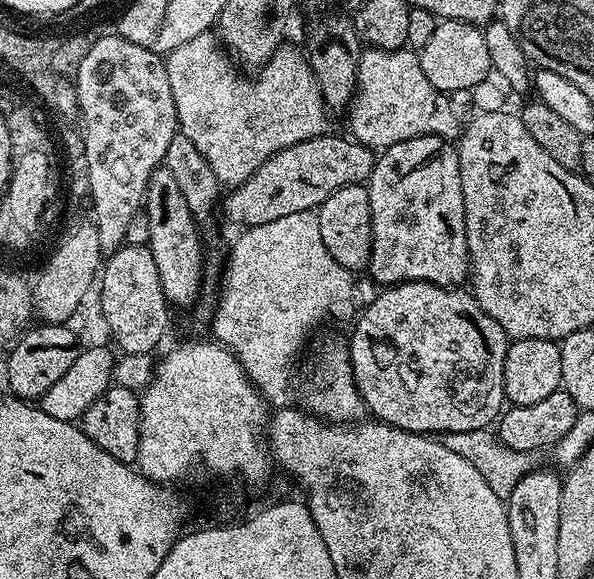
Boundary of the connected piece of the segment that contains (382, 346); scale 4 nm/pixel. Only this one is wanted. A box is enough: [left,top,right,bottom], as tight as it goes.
[348,282,508,436]

